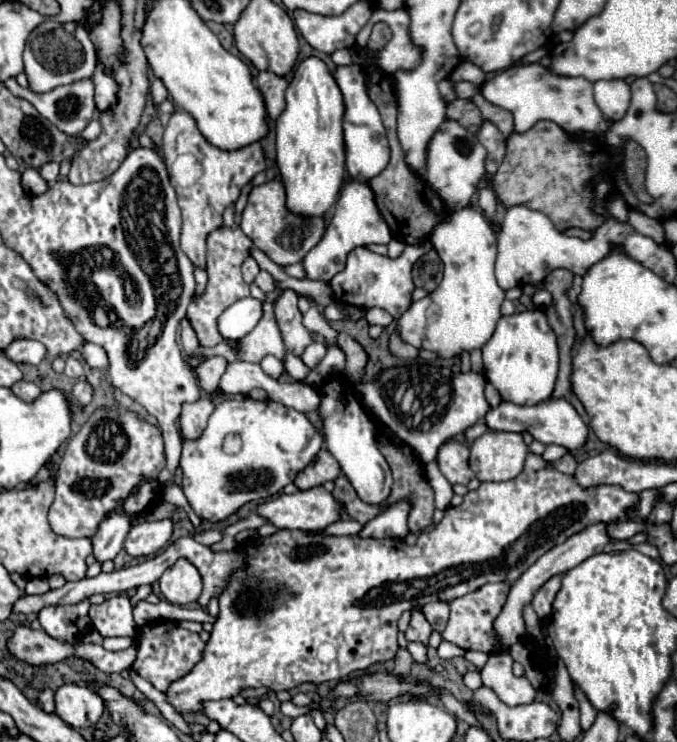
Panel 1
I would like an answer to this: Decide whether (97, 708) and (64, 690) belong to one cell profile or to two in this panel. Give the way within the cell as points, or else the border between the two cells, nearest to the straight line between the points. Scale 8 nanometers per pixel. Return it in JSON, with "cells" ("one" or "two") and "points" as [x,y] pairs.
{"cells":"one","points":[[78,692]]}

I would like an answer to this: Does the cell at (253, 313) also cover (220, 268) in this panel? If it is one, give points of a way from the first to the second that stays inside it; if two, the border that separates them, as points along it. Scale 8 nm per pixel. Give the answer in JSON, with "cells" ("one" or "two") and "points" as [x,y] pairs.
{"cells":"two","points":[[224,340],[217,329],[217,319],[226,308],[229,308],[229,305],[250,296]]}

